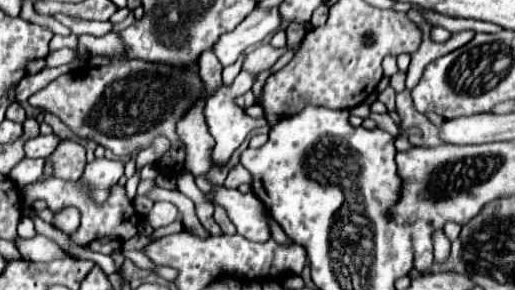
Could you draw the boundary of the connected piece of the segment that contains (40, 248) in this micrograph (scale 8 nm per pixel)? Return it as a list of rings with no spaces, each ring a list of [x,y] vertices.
[[[36,235],[32,239],[16,239],[16,245],[22,253],[22,257],[26,261],[40,261],[40,263],[48,263],[48,261],[56,261],[60,257],[72,257],[78,259],[76,255],[70,255],[68,251],[64,251],[56,241],[44,237],[44,235]]]

